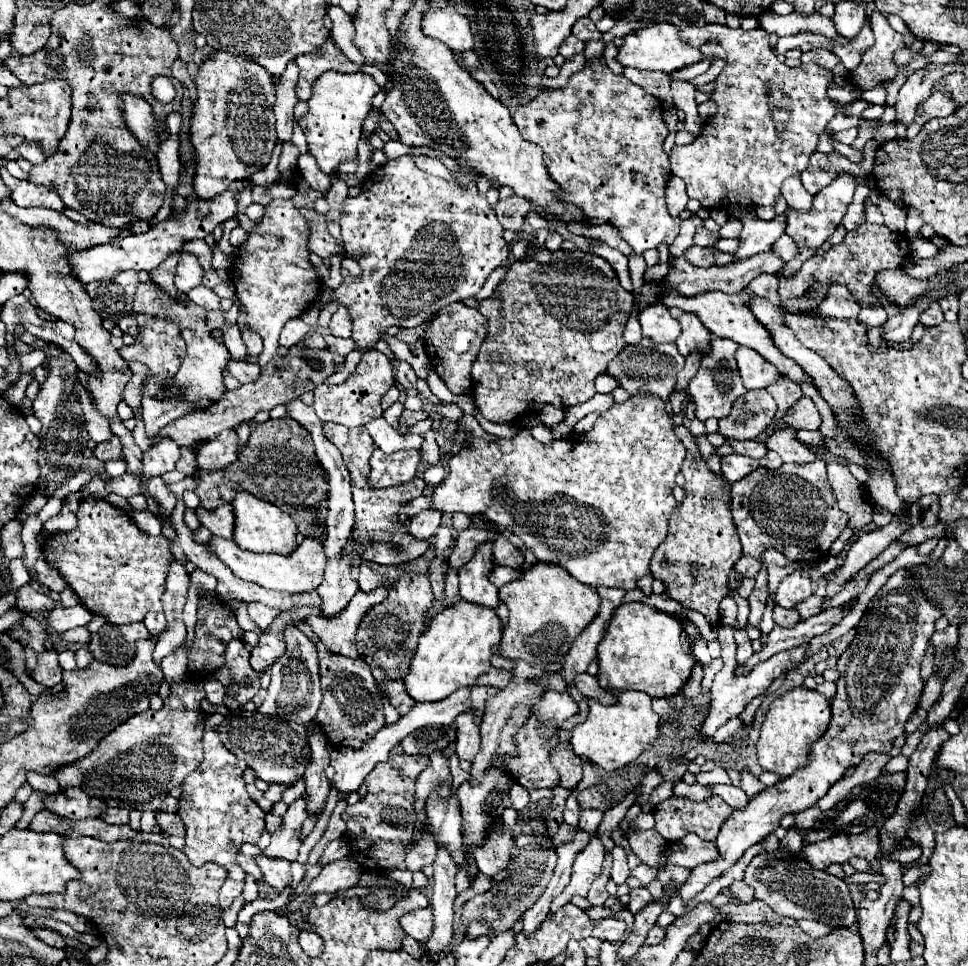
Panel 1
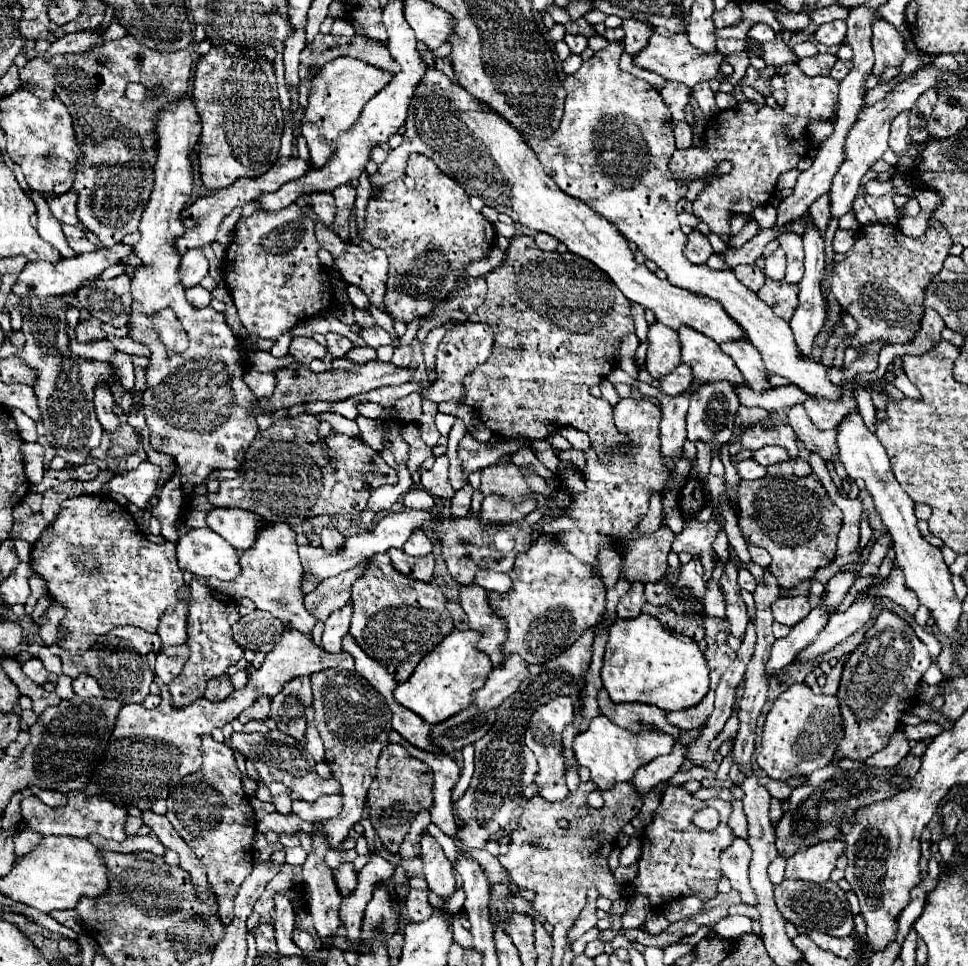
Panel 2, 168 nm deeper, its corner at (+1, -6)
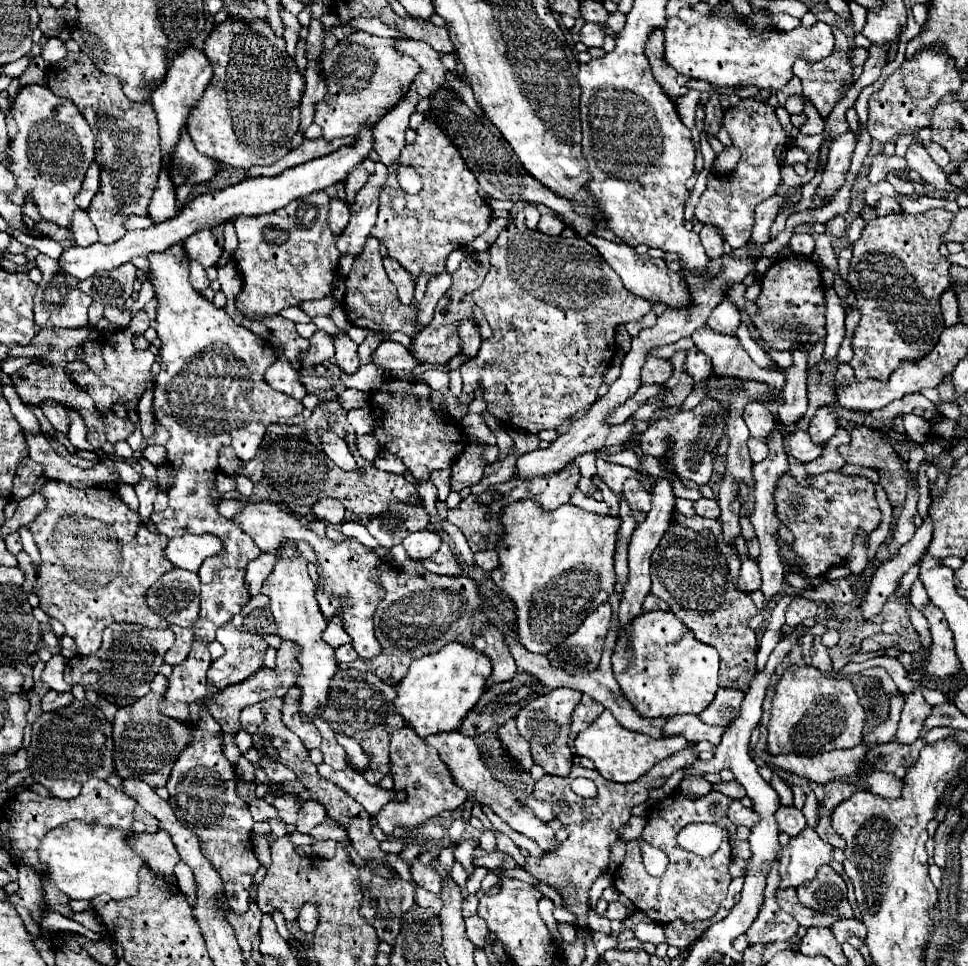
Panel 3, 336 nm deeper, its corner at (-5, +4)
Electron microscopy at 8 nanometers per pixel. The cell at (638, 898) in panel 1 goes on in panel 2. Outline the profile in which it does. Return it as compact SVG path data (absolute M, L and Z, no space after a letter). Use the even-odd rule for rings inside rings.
M648 914L646 922L644 922L644 930L650 932L650 934L660 934L668 928L670 924L666 924L666 918L664 914Z

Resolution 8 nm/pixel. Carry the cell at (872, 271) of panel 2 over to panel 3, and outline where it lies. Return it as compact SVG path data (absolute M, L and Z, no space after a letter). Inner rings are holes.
M928 210L922 214L890 214L870 220L860 240L854 244L854 256L850 262L848 284L856 294L856 308L860 312L860 322L852 336L854 358L850 366L854 368L856 380L878 378L888 380L888 376L898 368L898 360L918 360L928 354L940 338L944 328L940 312L940 294L948 288L948 268L950 262L940 254L940 238L948 232L952 222L952 212L948 210Z

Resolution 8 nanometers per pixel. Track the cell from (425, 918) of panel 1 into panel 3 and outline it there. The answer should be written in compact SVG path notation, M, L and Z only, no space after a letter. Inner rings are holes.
M414 862L412 864L412 878L418 886L422 886L424 890L432 892L432 894L440 894L440 876L430 868L430 866L424 866L420 862Z

